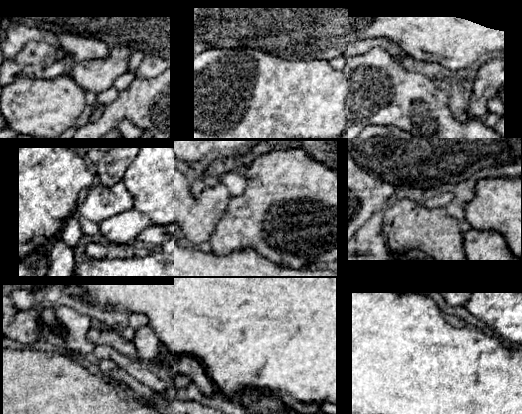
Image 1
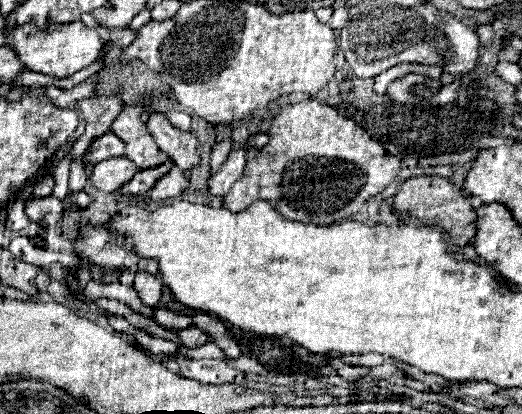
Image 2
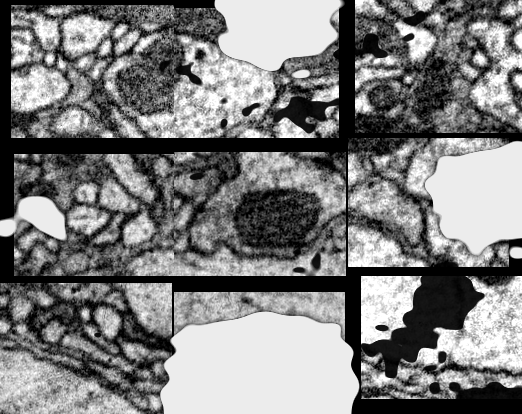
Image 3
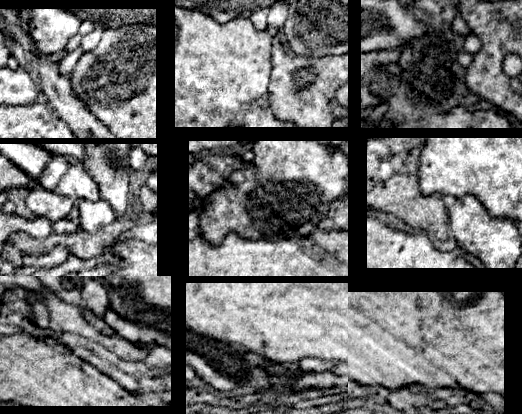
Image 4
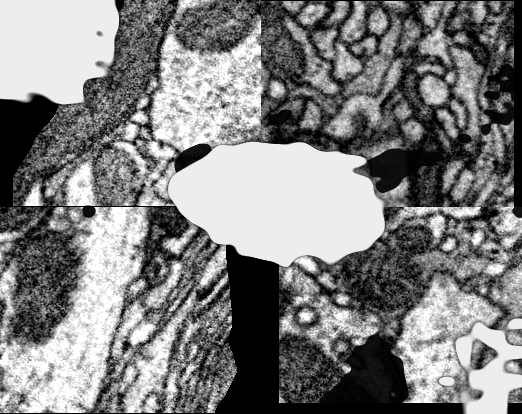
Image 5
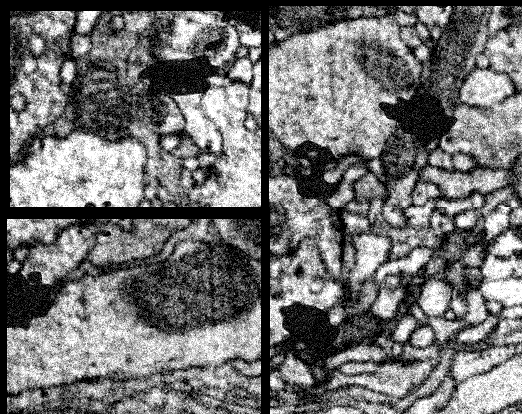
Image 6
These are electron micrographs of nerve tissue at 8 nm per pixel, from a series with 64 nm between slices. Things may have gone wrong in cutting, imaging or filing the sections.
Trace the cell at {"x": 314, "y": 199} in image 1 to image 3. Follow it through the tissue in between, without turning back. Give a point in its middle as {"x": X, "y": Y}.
{"x": 279, "y": 201}

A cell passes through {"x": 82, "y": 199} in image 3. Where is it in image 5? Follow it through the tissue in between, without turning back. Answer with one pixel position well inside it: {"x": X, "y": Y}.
{"x": 308, "y": 17}

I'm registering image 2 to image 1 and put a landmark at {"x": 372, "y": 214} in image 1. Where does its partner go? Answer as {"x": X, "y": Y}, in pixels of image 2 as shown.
{"x": 382, "y": 188}

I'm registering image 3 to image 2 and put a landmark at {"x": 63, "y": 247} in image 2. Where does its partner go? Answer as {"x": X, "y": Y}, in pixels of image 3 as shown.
{"x": 26, "y": 288}

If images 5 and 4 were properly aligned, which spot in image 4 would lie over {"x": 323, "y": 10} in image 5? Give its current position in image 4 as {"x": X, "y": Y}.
{"x": 52, "y": 170}

